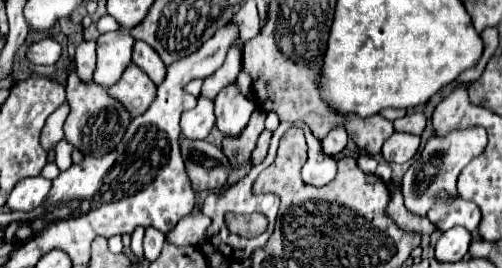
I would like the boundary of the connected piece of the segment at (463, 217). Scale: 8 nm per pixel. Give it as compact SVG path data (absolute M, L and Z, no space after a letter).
M443 198L443 202L435 206L435 210L427 214L427 218L439 228L439 232L447 232L453 226L463 226L469 232L473 232L477 230L477 224L479 224L479 208L473 202L467 202L461 198L449 204L447 204L447 198Z

